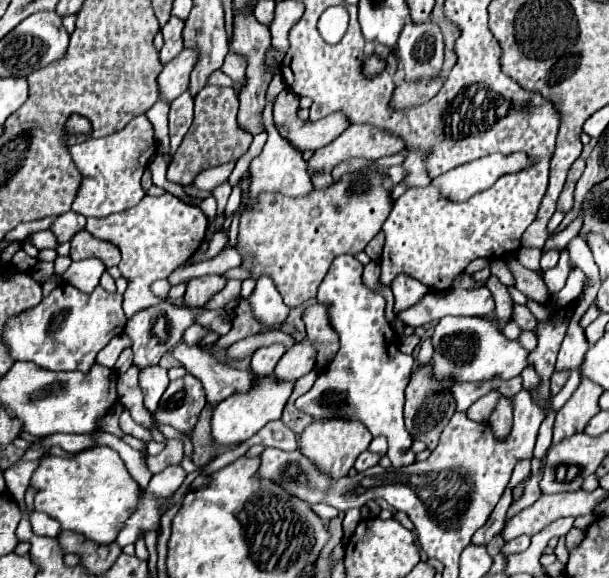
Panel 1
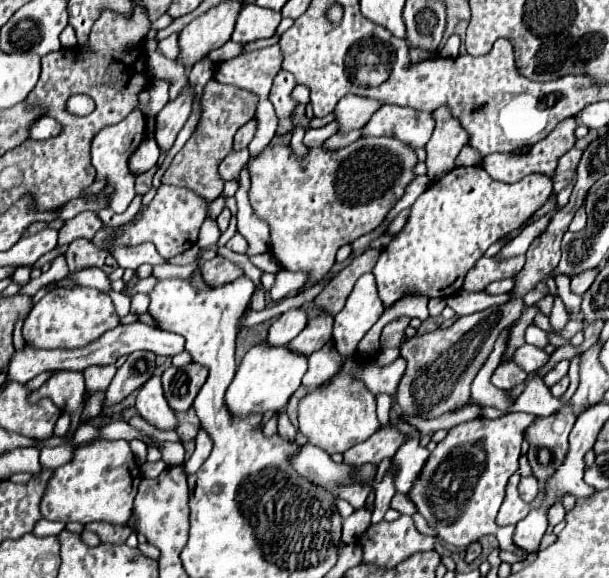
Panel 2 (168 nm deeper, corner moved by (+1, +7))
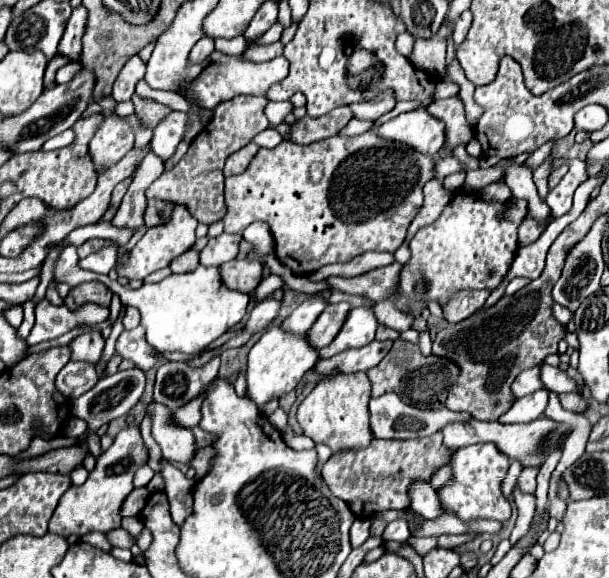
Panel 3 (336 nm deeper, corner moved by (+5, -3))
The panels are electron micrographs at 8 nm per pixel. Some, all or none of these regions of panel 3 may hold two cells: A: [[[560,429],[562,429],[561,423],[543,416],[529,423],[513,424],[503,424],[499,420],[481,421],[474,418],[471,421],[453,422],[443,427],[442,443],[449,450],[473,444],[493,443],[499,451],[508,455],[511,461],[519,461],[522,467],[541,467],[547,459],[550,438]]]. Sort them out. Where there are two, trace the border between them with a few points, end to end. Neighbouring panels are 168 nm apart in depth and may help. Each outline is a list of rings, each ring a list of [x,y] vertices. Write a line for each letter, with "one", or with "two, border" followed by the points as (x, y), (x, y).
A: one

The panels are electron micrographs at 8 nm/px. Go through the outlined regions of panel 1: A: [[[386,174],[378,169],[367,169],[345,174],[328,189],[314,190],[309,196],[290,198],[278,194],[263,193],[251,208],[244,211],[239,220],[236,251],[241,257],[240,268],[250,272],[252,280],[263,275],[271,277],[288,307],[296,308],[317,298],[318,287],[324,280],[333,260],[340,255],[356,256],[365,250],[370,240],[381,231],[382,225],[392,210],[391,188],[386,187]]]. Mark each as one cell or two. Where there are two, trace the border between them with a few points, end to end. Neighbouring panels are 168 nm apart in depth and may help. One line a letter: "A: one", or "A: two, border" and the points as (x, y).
A: one

